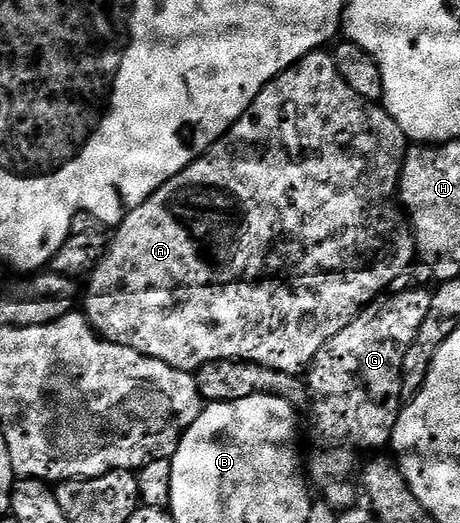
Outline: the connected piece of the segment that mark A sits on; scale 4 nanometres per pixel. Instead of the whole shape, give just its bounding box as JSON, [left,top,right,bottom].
[82,51,417,376]

